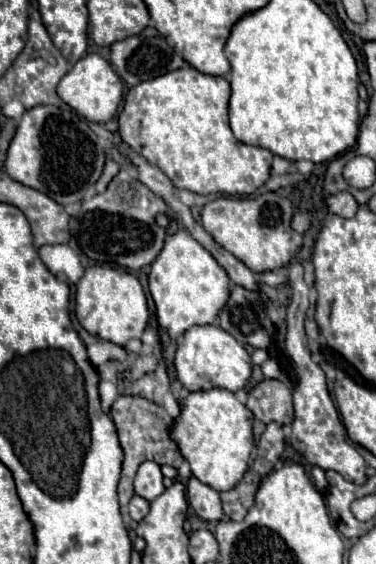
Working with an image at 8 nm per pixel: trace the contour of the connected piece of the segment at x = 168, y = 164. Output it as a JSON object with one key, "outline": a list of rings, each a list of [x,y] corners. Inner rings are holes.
{"outline":[[[182,66],[182,70],[172,70],[170,74],[162,74],[162,78],[152,78],[130,88],[124,100],[124,110],[118,118],[118,132],[124,144],[128,144],[136,154],[142,154],[142,158],[146,158],[152,166],[158,166],[180,190],[186,188],[198,194],[226,192],[248,196],[268,180],[272,152],[234,138],[228,126],[228,98],[230,84],[226,78],[208,76],[194,70],[192,66]]]}

